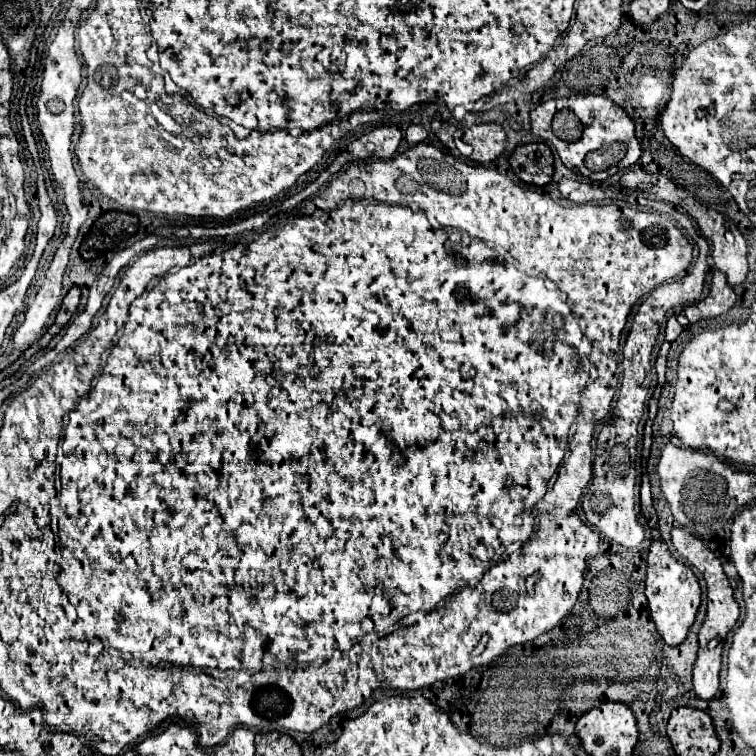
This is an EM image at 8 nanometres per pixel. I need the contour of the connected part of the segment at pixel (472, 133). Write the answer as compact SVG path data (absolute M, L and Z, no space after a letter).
M477 124L463 130L463 142L473 146L469 160L479 164L493 162L505 148L505 132L499 124Z

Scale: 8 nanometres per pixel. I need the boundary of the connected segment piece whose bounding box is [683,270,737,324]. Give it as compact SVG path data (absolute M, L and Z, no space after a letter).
M715 270L713 272L713 280L711 280L711 290L709 290L707 298L699 300L697 304L691 304L691 306L683 308L683 314L687 316L687 320L691 324L695 324L695 322L699 322L703 318L713 318L713 316L725 314L735 304L735 300L737 300L735 292L729 286L725 274Z

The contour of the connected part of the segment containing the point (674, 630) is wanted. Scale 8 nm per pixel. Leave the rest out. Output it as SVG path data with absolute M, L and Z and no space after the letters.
M652 540L650 546L647 557L645 596L649 600L651 618L659 630L659 634L663 636L663 640L669 646L681 644L695 620L695 614L697 614L697 608L701 602L701 588L699 588L695 574L685 564L677 562L671 556L667 544L661 540Z

